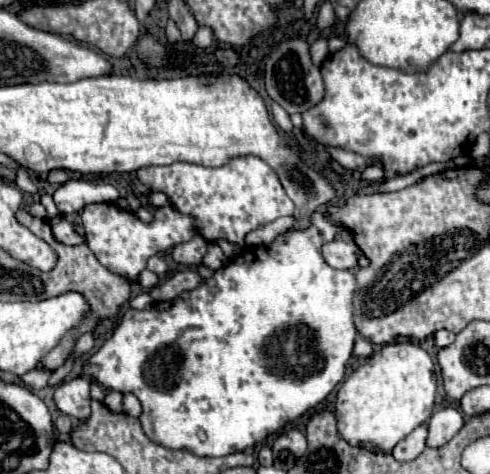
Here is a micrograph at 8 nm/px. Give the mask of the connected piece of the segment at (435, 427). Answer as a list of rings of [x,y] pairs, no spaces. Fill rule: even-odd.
[[[446,407],[436,411],[428,423],[428,445],[442,447],[462,429],[462,425],[464,425],[464,413],[460,409]]]

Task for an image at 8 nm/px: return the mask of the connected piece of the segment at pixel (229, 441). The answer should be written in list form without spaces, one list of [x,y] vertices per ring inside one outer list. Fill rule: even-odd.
[[[312,213],[308,229],[302,229],[302,231],[288,229],[280,233],[268,247],[244,247],[240,255],[236,255],[224,267],[214,271],[210,279],[202,279],[202,283],[196,289],[180,293],[174,301],[156,303],[148,311],[128,309],[122,317],[122,323],[116,327],[114,335],[100,347],[98,353],[92,355],[92,359],[86,361],[82,371],[90,375],[94,381],[100,381],[102,385],[106,385],[108,389],[114,389],[120,393],[134,393],[142,403],[142,413],[138,419],[142,423],[144,433],[150,437],[150,441],[166,449],[188,449],[194,455],[222,457],[222,455],[244,451],[256,443],[266,441],[266,437],[280,431],[286,423],[296,421],[308,409],[324,401],[326,395],[342,381],[346,365],[352,357],[354,339],[358,335],[354,327],[354,307],[352,307],[352,297],[356,291],[356,277],[352,271],[332,269],[322,257],[322,245],[334,241],[342,231],[344,227],[328,221],[328,215]]]

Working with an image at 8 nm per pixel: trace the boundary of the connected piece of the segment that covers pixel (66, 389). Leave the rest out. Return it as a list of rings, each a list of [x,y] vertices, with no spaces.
[[[74,377],[70,381],[64,381],[54,391],[56,407],[76,417],[78,421],[84,421],[90,415],[90,383],[84,377]]]

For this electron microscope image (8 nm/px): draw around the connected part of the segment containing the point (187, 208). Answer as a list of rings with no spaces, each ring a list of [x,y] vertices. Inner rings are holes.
[[[236,157],[230,165],[212,169],[190,163],[172,163],[170,167],[148,167],[138,171],[138,179],[154,191],[170,197],[172,205],[188,215],[194,215],[196,227],[206,241],[226,239],[242,245],[246,233],[258,225],[270,223],[282,215],[294,213],[294,203],[288,199],[278,175],[258,157]]]

